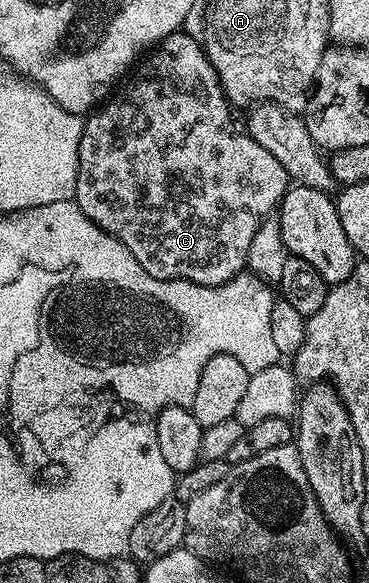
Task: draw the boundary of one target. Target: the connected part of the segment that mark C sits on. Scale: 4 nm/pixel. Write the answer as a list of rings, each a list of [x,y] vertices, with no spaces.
[[[193,35],[181,36],[164,37],[161,44],[136,66],[132,76],[104,104],[92,110],[84,118],[83,139],[79,139],[79,167],[77,168],[75,200],[77,206],[89,219],[100,229],[107,231],[115,239],[119,239],[123,247],[127,247],[127,251],[131,251],[131,255],[139,259],[139,267],[143,267],[147,275],[164,281],[194,281],[200,285],[226,285],[231,278],[236,277],[246,268],[251,239],[255,239],[255,231],[259,231],[262,221],[272,214],[269,212],[272,209],[274,212],[280,206],[281,200],[285,198],[285,192],[291,188],[291,182],[283,163],[268,156],[265,149],[259,147],[259,143],[255,143],[255,139],[250,137],[248,132],[232,133],[229,129],[221,129],[221,121],[227,120],[231,112],[231,106],[226,101],[224,93],[221,92],[221,80],[217,77],[217,72],[213,70],[213,65],[206,57],[198,38]]]

